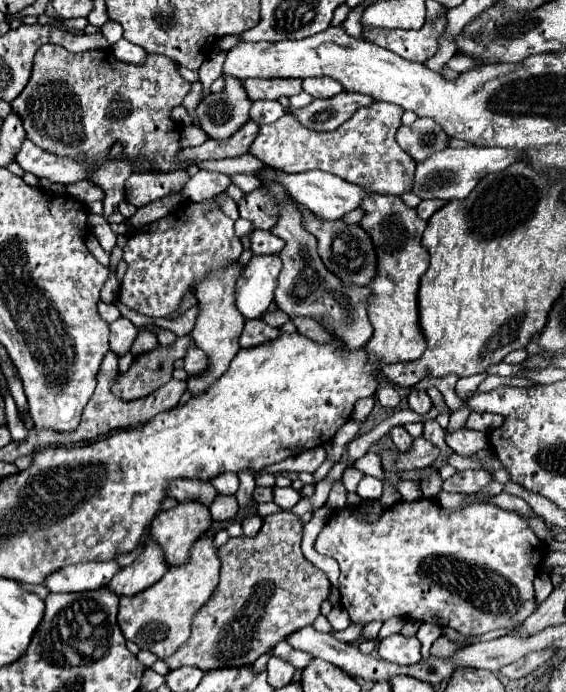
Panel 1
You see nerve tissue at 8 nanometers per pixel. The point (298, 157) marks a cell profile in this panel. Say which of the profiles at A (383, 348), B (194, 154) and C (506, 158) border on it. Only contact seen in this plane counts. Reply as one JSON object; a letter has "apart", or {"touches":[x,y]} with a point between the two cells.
{"A":{"touches":[386,194]},"B":{"touches":[254,139]},"C":{"touches":[413,177]}}

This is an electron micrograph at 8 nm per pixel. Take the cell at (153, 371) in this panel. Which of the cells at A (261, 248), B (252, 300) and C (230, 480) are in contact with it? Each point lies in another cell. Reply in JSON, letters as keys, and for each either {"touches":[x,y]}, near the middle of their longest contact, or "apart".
{"A":"apart","B":"apart","C":"apart"}

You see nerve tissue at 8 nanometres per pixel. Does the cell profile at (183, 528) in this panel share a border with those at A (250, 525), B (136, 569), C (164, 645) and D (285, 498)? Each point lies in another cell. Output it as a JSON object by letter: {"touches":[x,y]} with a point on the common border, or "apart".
{"A":"apart","B":{"touches":[161,549]},"C":{"touches":[189,553]},"D":"apart"}

